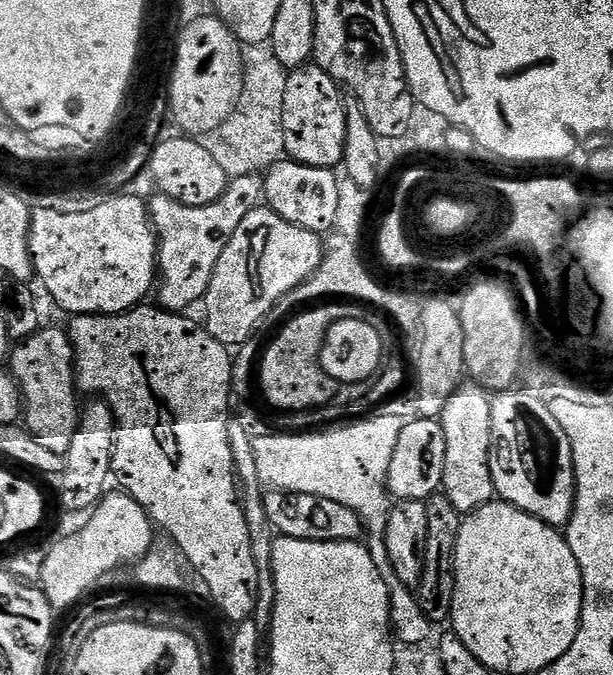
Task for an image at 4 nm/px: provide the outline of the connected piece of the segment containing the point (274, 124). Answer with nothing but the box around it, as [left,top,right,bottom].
[208,44,289,177]

